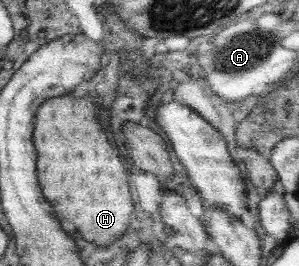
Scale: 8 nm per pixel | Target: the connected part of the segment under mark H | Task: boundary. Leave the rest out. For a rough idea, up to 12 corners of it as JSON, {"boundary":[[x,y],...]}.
{"boundary":[[66,94],[31,133],[44,199],[83,241],[128,228],[126,169],[97,122]]}

